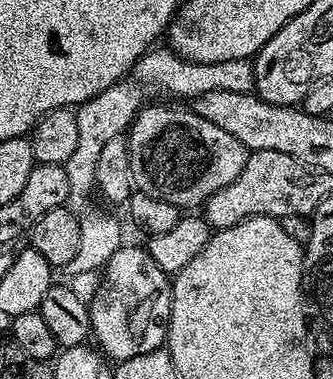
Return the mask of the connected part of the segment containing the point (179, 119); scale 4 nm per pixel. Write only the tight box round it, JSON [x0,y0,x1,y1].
[129,104,249,208]

